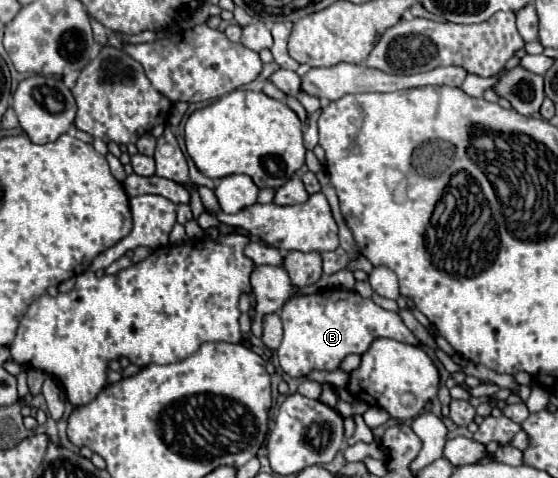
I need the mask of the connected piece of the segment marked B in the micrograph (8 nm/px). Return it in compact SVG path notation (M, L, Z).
M333 287L313 295L289 299L281 309L281 321L285 335L281 347L277 349L277 357L281 369L291 377L307 377L311 371L337 371L347 355L363 355L363 351L367 351L367 347L381 337L421 345L397 313L385 311L371 299L365 299L349 289Z

